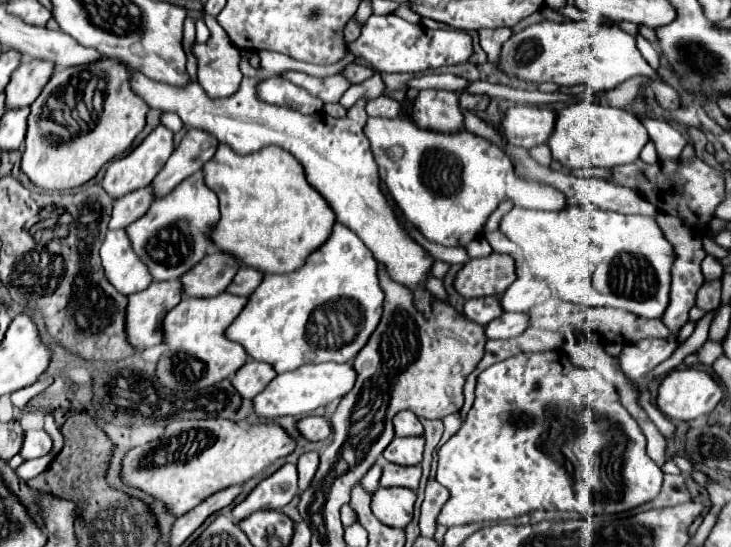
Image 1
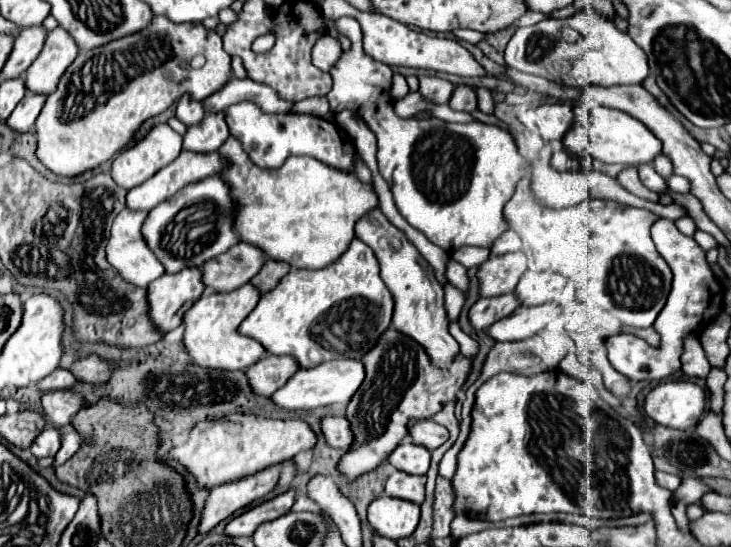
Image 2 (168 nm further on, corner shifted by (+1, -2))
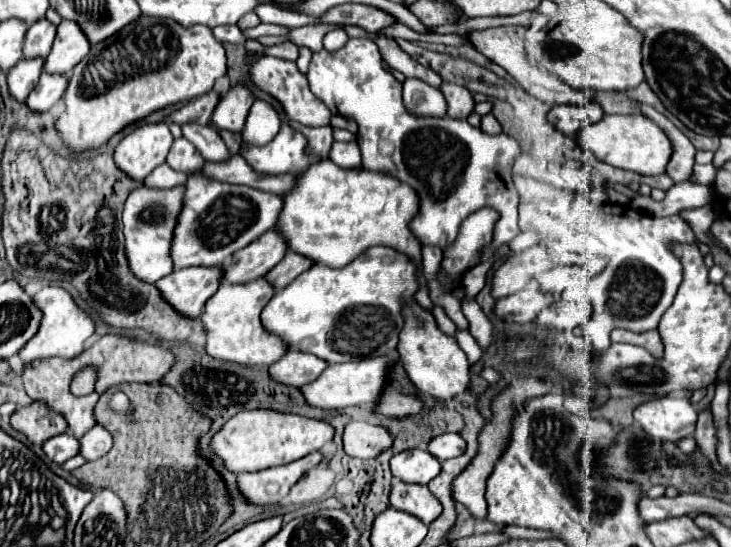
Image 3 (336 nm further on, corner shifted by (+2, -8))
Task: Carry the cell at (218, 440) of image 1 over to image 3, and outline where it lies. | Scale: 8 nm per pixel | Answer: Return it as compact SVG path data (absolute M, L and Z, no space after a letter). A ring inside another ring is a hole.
M261 409L261 411L249 411L231 417L213 435L209 449L213 455L217 455L223 461L223 465L229 471L241 473L241 471L261 471L265 467L291 463L313 451L319 451L331 439L333 439L333 427L325 421Z

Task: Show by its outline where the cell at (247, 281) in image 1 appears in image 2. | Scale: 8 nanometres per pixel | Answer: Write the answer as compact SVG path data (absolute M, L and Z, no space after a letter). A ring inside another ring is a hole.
M268 259L262 267L262 271L250 281L254 287L258 287L262 293L268 293L272 291L280 279L290 271L290 265L288 263L282 263L282 261L274 261L274 259Z

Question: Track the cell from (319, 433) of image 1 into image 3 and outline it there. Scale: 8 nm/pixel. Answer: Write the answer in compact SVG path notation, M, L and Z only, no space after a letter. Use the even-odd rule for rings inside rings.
M353 421L343 431L343 449L349 457L371 459L389 447L389 431L381 425Z

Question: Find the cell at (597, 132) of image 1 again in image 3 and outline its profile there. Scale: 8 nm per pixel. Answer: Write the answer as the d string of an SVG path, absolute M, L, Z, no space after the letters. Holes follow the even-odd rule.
M605 115L601 121L585 127L579 137L579 145L591 151L599 161L613 165L617 169L633 171L639 175L659 175L671 157L671 143L661 127L643 115Z

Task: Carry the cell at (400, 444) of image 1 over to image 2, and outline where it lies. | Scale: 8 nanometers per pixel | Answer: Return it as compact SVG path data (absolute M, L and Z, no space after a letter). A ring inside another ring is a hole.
M414 443L398 445L390 455L388 463L394 465L398 471L410 473L410 475L426 475L430 467L430 451L426 447L418 447Z

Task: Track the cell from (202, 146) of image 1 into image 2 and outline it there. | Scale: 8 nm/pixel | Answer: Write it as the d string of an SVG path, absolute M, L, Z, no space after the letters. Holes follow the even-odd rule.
M210 113L202 119L200 125L194 129L188 129L184 135L184 149L186 151L198 151L198 153L210 153L218 151L220 145L228 139L228 127L224 113Z

